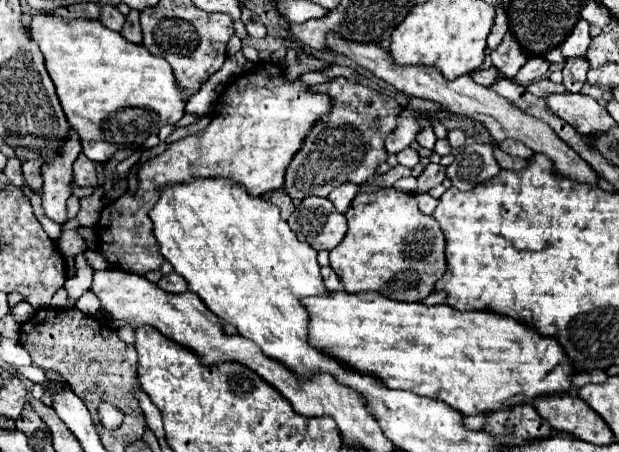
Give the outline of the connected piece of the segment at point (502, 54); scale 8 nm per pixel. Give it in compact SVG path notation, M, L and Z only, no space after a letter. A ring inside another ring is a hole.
M506 33L506 35L504 35L502 43L498 45L498 49L494 49L494 51L490 53L490 57L492 57L494 67L496 67L506 79L514 79L516 71L526 63L526 57L524 57L524 53L520 51L518 43L514 41L512 33Z

